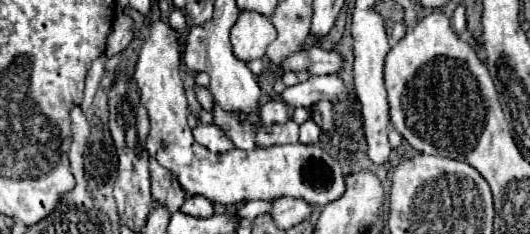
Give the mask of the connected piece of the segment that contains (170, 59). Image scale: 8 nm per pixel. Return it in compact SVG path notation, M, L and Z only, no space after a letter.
M161 20L153 22L149 30L151 36L141 46L133 74L133 82L151 124L145 148L151 158L177 176L187 198L197 194L219 204L239 204L247 200L273 202L275 198L289 196L301 198L311 206L325 206L341 198L345 192L341 166L321 146L295 142L255 148L251 152L233 148L231 152L215 154L197 144L187 124L187 98L179 78L177 32Z

